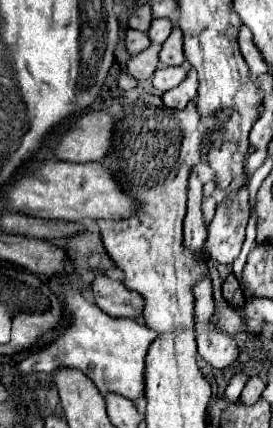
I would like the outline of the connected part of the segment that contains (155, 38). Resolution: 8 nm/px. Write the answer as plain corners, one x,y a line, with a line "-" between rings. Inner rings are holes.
153,19
151,29
149,29
149,37
153,43
163,43
173,31
173,23
169,19

